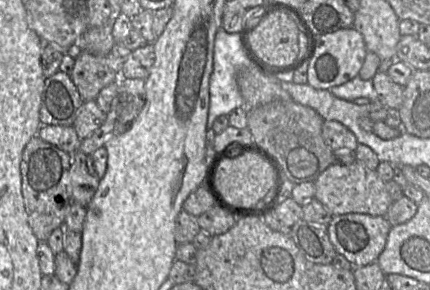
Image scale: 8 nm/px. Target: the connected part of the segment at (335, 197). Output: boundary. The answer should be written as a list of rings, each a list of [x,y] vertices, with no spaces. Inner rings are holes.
[[[361,162],[350,165],[332,164],[314,181],[315,196],[332,215],[362,213],[372,216],[385,216],[393,203],[385,182],[376,170],[371,170]]]

